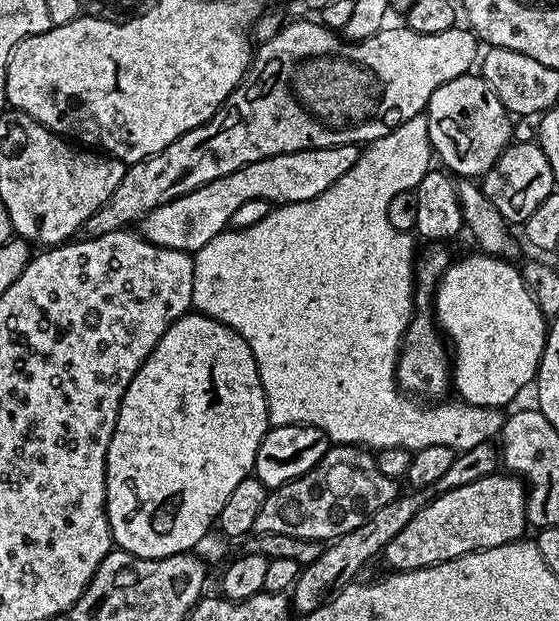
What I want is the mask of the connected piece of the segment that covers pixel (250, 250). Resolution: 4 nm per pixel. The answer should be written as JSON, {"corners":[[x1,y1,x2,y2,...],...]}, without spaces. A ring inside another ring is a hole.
{"corners":[[425,115,408,118,408,122,400,122,388,134,371,140,361,149,358,161,337,180,324,194,316,198,308,198,308,202,292,202,271,207,269,214,260,218,247,228,230,228,220,233,212,242,208,242,198,252,193,253,194,277,192,278,192,305,204,316,211,316,221,324,228,325,232,331,239,332,248,342,252,350,252,358,256,358,256,366,260,374,262,389,266,395,266,415,271,425,307,424,316,426,326,432,326,436,334,444,357,444,367,450,400,446,411,450,428,446,448,446,455,453,472,450,472,446,491,443,502,431,504,412,492,406,476,406,465,402,458,404,442,404,446,402,430,402,421,404,421,399,407,394,398,382,398,353,402,351,402,341,406,339,406,328,414,319,416,311,416,251,415,237,408,232,396,230,392,222,388,222,388,202,396,198,396,194,417,188,426,172,431,171,432,149,428,138,428,122]]}

